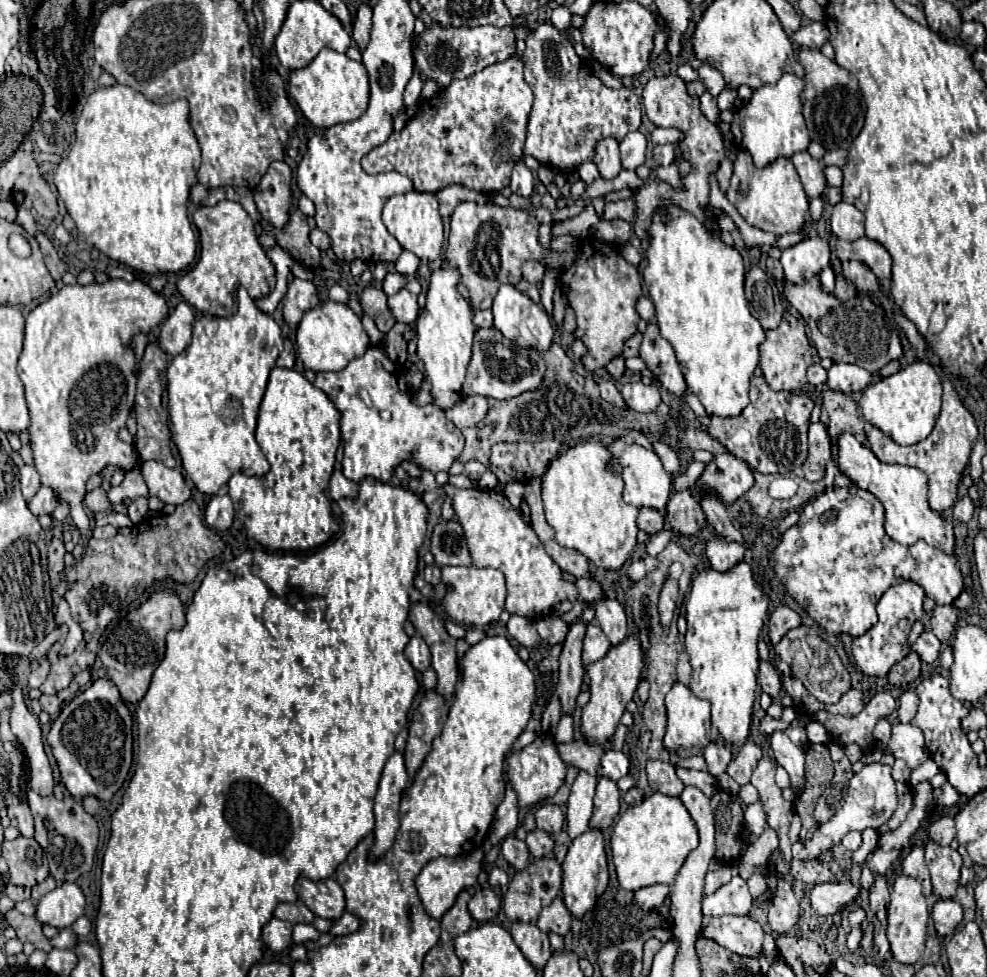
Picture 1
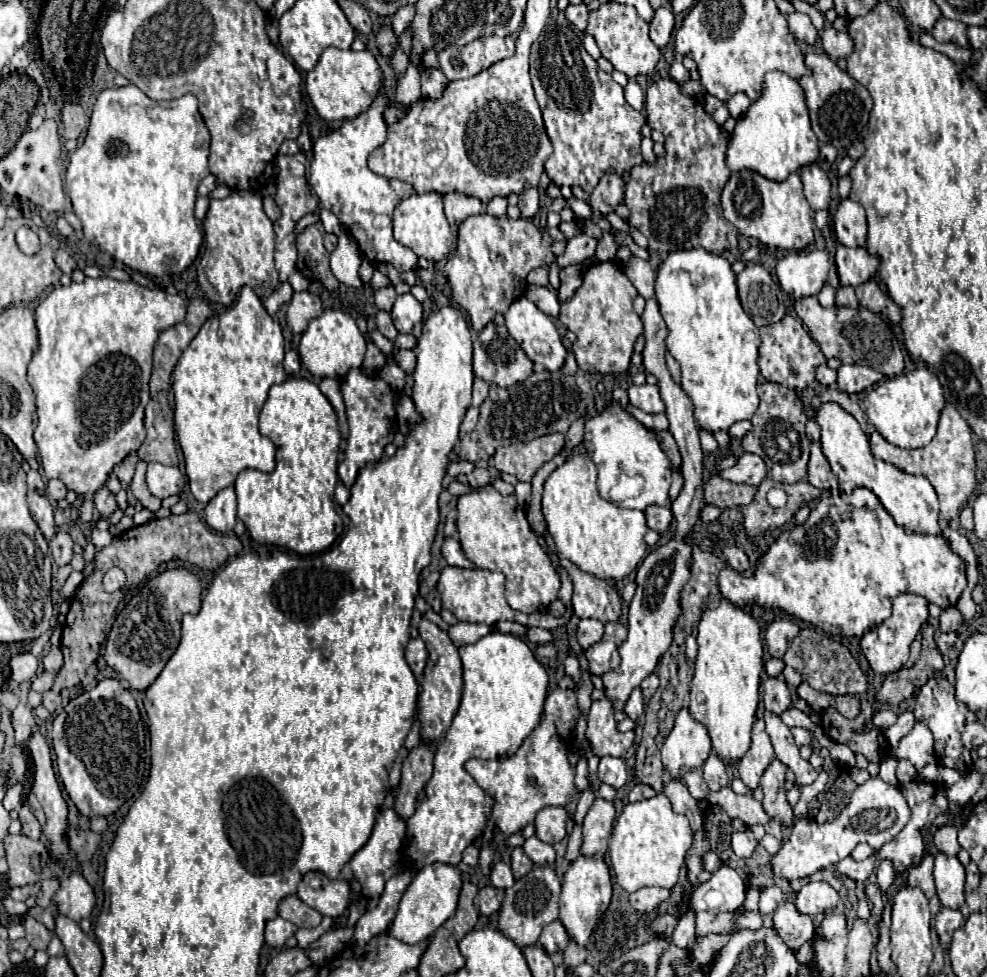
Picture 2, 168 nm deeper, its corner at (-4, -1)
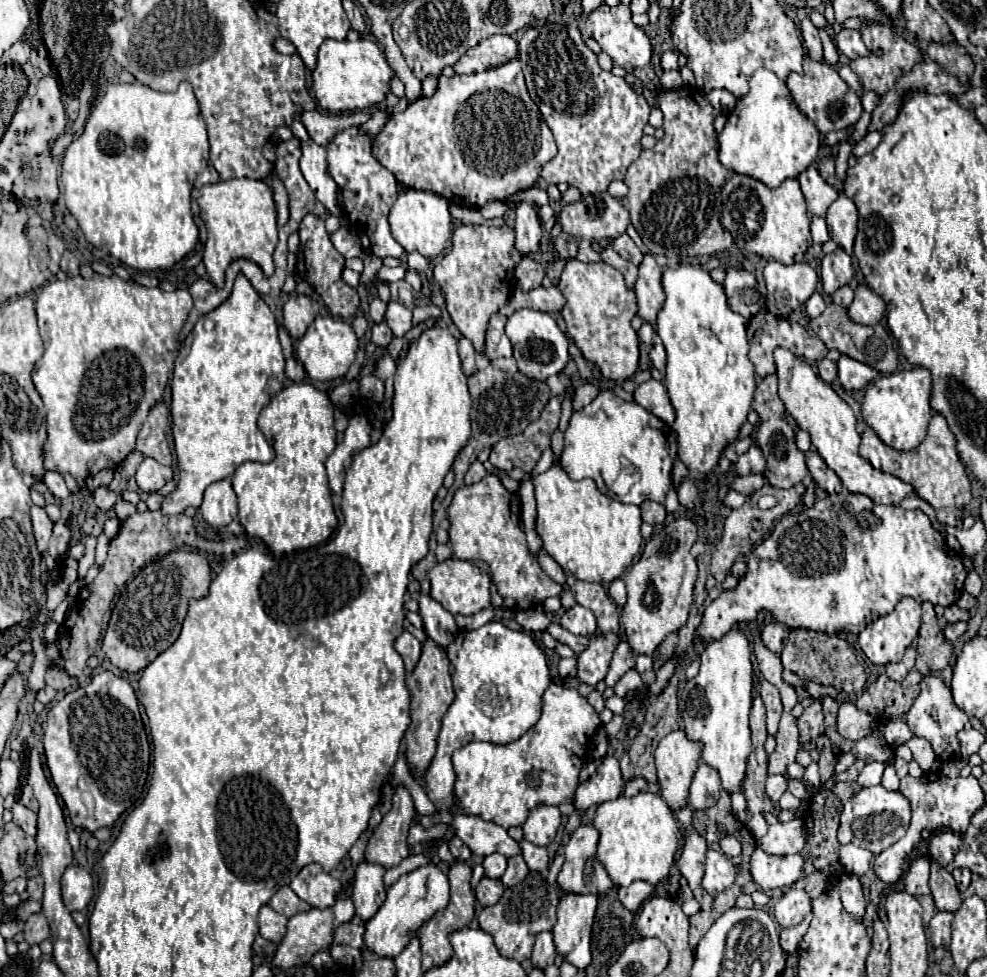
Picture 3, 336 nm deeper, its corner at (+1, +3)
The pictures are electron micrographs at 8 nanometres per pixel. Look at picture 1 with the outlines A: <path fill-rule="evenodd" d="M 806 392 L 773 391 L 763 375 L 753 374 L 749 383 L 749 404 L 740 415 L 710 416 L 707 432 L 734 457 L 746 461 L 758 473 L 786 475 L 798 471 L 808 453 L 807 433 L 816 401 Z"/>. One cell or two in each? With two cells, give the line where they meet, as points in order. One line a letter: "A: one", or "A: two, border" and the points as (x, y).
A: one

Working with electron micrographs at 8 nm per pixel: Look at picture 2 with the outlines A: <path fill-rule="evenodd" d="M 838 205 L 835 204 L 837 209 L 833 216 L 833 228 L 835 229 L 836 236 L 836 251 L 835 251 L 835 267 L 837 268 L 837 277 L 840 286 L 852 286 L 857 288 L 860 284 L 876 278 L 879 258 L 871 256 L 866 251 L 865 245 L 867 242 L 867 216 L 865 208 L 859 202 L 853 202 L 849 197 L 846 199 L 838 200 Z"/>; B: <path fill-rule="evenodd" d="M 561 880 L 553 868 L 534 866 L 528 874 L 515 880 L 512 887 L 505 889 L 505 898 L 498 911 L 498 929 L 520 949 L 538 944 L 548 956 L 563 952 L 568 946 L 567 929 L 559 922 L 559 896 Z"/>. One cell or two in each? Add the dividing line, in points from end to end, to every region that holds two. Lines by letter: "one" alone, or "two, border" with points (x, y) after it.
A: two, border (837, 243), (839, 242), (847, 247), (864, 247)
B: two, border (558, 919), (550, 922), (540, 932), (537, 942)

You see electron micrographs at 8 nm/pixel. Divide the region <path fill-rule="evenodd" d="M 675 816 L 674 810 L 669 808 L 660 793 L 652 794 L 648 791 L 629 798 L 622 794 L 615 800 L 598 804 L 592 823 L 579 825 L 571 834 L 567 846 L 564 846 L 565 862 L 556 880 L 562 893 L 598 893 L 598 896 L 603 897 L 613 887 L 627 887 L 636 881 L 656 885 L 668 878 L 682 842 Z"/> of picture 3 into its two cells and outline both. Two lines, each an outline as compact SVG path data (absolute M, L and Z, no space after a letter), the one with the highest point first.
M648 791L629 798L622 794L615 800L598 804L592 819L593 825L599 829L597 858L605 866L615 887L627 887L636 881L656 885L668 878L682 842L675 816L660 793Z
M593 823L581 824L564 846L565 862L556 883L562 893L598 893L603 897L615 887L609 873L597 858L599 829Z

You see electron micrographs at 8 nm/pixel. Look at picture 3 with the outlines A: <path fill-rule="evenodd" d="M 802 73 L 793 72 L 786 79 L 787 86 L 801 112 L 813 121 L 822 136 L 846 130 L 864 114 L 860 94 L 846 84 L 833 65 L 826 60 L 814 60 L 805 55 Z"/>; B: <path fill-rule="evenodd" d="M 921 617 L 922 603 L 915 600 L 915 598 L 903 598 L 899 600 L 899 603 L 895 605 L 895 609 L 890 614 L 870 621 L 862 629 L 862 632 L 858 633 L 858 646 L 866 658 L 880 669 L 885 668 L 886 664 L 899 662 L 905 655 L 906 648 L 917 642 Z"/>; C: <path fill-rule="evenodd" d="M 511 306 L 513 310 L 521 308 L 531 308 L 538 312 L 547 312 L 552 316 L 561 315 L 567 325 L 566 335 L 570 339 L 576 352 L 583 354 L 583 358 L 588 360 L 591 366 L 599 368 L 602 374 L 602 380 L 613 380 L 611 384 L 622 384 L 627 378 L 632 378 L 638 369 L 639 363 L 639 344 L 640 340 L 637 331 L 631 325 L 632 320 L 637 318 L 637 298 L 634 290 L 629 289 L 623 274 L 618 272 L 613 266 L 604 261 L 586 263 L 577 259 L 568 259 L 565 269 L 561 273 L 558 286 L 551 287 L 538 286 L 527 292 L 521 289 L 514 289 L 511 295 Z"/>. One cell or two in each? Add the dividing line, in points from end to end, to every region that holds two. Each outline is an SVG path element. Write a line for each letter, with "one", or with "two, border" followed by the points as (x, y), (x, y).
A: one
B: one
C: two, border (558, 286), (558, 290), (564, 298), (559, 314)

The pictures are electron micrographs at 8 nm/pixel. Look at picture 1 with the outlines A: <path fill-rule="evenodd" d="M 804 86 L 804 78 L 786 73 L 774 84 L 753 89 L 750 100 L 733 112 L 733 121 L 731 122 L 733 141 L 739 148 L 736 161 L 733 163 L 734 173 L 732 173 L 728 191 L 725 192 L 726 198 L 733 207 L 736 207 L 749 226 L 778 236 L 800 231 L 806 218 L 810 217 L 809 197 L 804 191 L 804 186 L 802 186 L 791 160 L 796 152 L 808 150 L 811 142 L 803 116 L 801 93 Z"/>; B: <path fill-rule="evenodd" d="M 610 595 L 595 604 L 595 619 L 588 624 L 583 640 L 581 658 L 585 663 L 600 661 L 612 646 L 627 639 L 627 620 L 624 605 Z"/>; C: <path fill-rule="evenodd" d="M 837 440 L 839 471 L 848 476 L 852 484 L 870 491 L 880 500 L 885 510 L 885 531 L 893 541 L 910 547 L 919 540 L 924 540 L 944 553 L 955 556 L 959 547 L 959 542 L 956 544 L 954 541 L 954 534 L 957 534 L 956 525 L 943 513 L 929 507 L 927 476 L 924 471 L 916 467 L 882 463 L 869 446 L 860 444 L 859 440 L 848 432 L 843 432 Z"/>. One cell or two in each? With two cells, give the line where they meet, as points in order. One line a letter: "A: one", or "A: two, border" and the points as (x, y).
A: two, border (739, 147), (750, 155), (757, 166), (763, 166), (778, 156), (790, 158)
B: two, border (593, 622), (598, 625), (613, 645)
C: one

